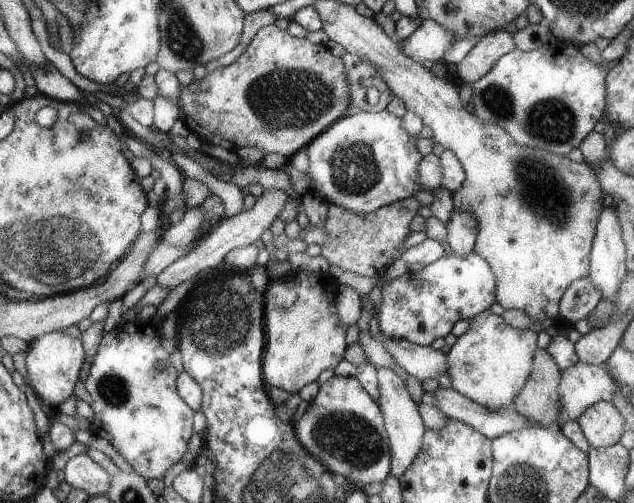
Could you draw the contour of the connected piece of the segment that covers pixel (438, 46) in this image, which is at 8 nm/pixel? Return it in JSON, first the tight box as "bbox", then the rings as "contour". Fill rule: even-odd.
{"bbox":[398,20,459,63],"contour":[[[422,20],[419,29],[416,29],[408,38],[398,40],[400,50],[414,62],[433,61],[446,63],[445,53],[451,47],[457,47],[459,40],[453,32],[448,32],[442,25],[433,20]]]}

